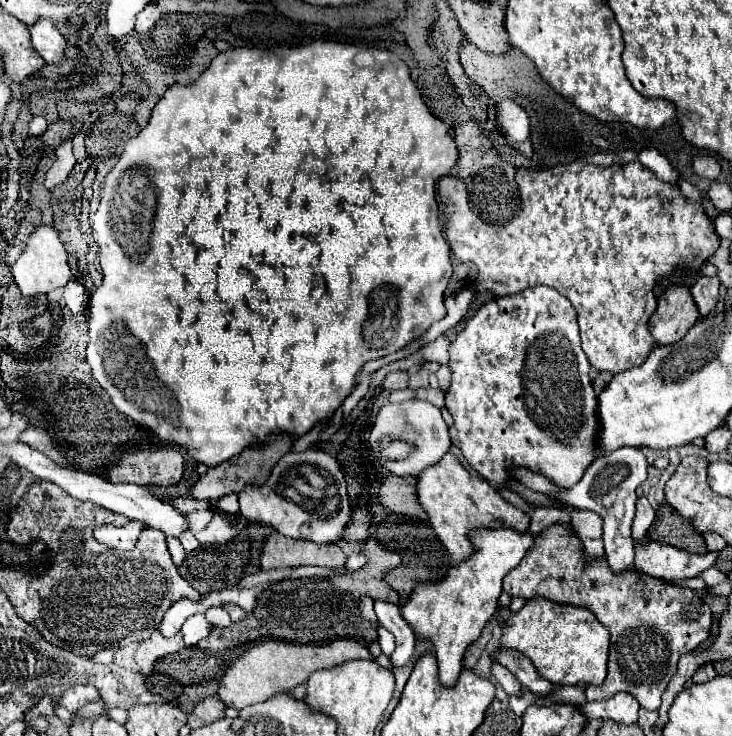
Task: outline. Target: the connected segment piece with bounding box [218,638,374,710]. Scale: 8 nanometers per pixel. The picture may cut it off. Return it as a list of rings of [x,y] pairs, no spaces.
[[[340,638],[340,640],[334,640],[332,644],[324,644],[324,646],[314,646],[314,644],[306,646],[306,644],[288,644],[288,642],[280,642],[280,640],[268,640],[268,642],[256,644],[254,648],[246,650],[226,670],[224,678],[220,680],[218,696],[226,706],[242,710],[246,706],[266,702],[268,698],[272,698],[276,694],[290,692],[292,688],[304,684],[308,680],[308,676],[316,670],[334,668],[342,662],[358,660],[358,658],[374,660],[368,646],[364,646],[362,642],[352,640],[352,638]]]

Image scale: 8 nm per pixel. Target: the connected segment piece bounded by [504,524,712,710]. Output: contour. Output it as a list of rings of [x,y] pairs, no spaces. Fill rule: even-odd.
[[[554,524],[546,528],[540,538],[536,538],[534,546],[522,558],[520,566],[516,566],[504,578],[504,592],[510,596],[522,598],[546,598],[554,602],[568,602],[574,606],[584,606],[592,610],[600,624],[610,630],[610,656],[608,656],[608,676],[600,686],[588,686],[588,700],[608,700],[618,692],[626,692],[634,696],[644,710],[658,710],[660,696],[676,672],[676,664],[682,654],[692,652],[700,646],[712,628],[712,610],[702,600],[702,596],[690,588],[680,588],[676,584],[652,578],[648,574],[640,574],[638,570],[630,570],[624,574],[614,574],[606,562],[606,558],[584,562],[580,540],[576,538],[572,526]]]

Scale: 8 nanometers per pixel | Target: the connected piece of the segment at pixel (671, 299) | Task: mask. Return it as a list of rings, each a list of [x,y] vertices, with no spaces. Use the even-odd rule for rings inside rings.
[[[672,284],[664,290],[658,300],[658,308],[648,320],[650,334],[656,340],[656,346],[668,346],[684,338],[684,334],[700,318],[696,304],[690,298],[690,290],[682,284]]]

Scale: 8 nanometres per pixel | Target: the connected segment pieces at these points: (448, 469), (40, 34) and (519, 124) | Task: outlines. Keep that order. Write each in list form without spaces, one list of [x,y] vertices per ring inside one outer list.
[[[450,452],[434,466],[426,468],[418,476],[418,498],[424,510],[430,516],[430,524],[442,544],[448,548],[454,562],[468,560],[474,552],[474,544],[470,542],[472,528],[512,528],[516,532],[528,530],[528,514],[520,508],[506,502],[500,492],[496,492],[484,478],[470,474]]]
[[[40,18],[34,26],[28,28],[32,34],[32,44],[36,48],[36,52],[48,62],[48,64],[60,64],[64,62],[64,52],[66,52],[66,38],[58,32],[58,28],[54,24],[50,24],[50,20]]]
[[[503,100],[498,104],[498,112],[496,112],[496,120],[500,124],[500,132],[508,138],[508,140],[516,140],[522,142],[528,138],[528,116],[524,109],[513,100]]]

